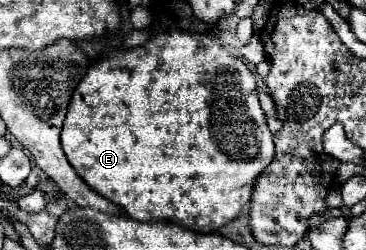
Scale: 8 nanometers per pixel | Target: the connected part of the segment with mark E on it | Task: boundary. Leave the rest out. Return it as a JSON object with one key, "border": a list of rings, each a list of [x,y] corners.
{"border":[[[173,27],[167,31],[153,29],[149,39],[145,41],[145,45],[127,49],[127,51],[125,49],[105,49],[103,57],[89,65],[89,73],[81,79],[81,83],[77,85],[77,89],[71,97],[67,117],[63,123],[61,145],[63,145],[63,151],[69,159],[69,163],[77,171],[77,175],[81,179],[85,179],[87,185],[91,189],[95,189],[99,195],[103,195],[105,199],[123,207],[131,219],[147,221],[147,223],[149,221],[169,221],[169,223],[187,227],[195,233],[199,233],[199,231],[215,233],[223,225],[227,225],[229,221],[233,221],[241,215],[241,207],[245,207],[249,203],[249,197],[253,193],[253,181],[257,181],[257,173],[261,173],[261,169],[265,169],[265,165],[269,165],[269,161],[273,161],[273,135],[267,127],[265,113],[259,105],[257,89],[259,87],[257,87],[255,73],[247,67],[247,63],[243,59],[227,53],[227,49],[221,45],[219,35],[215,31],[189,33],[179,27]]]}

